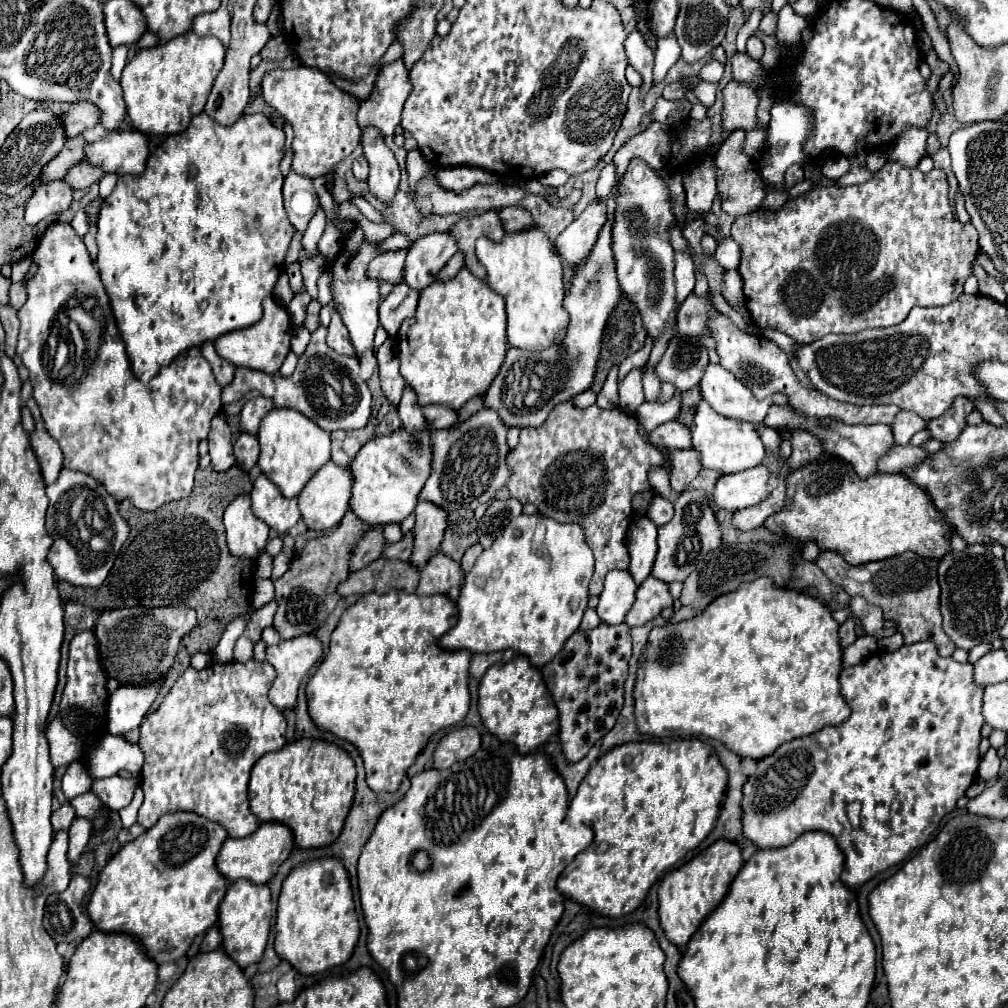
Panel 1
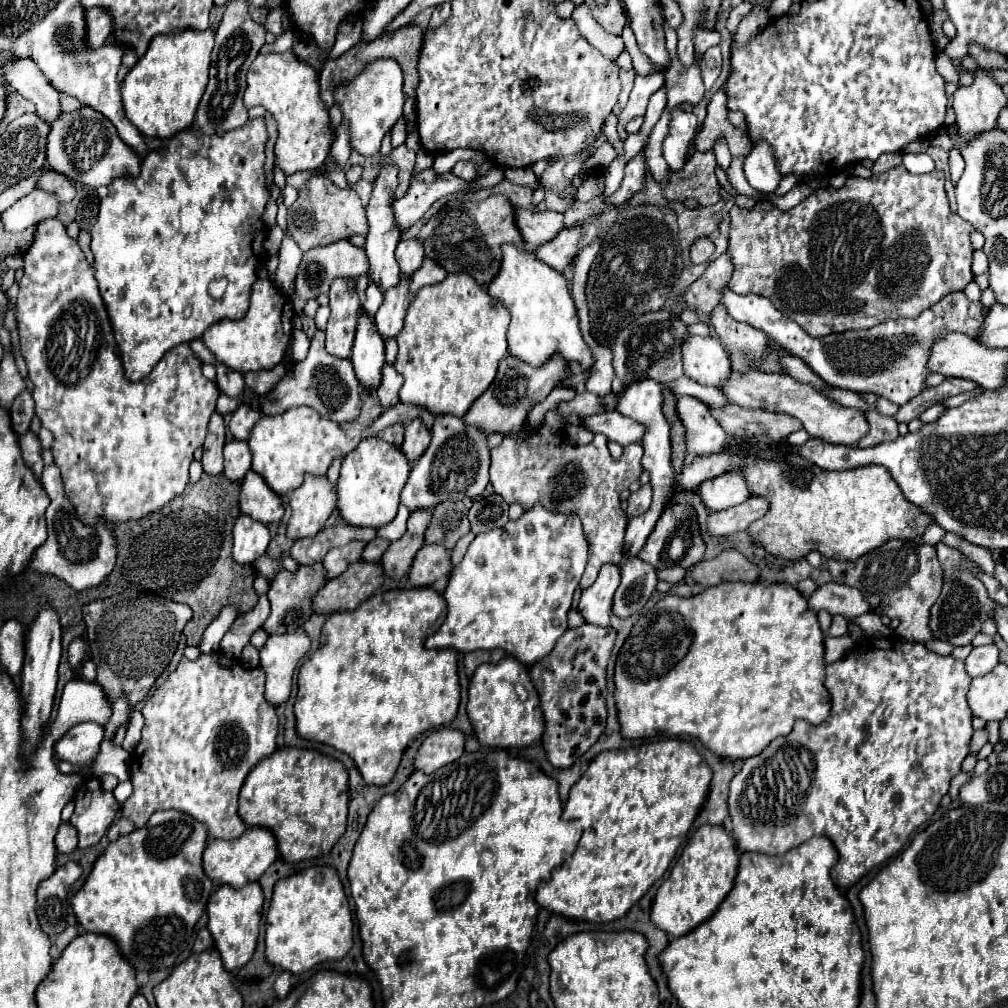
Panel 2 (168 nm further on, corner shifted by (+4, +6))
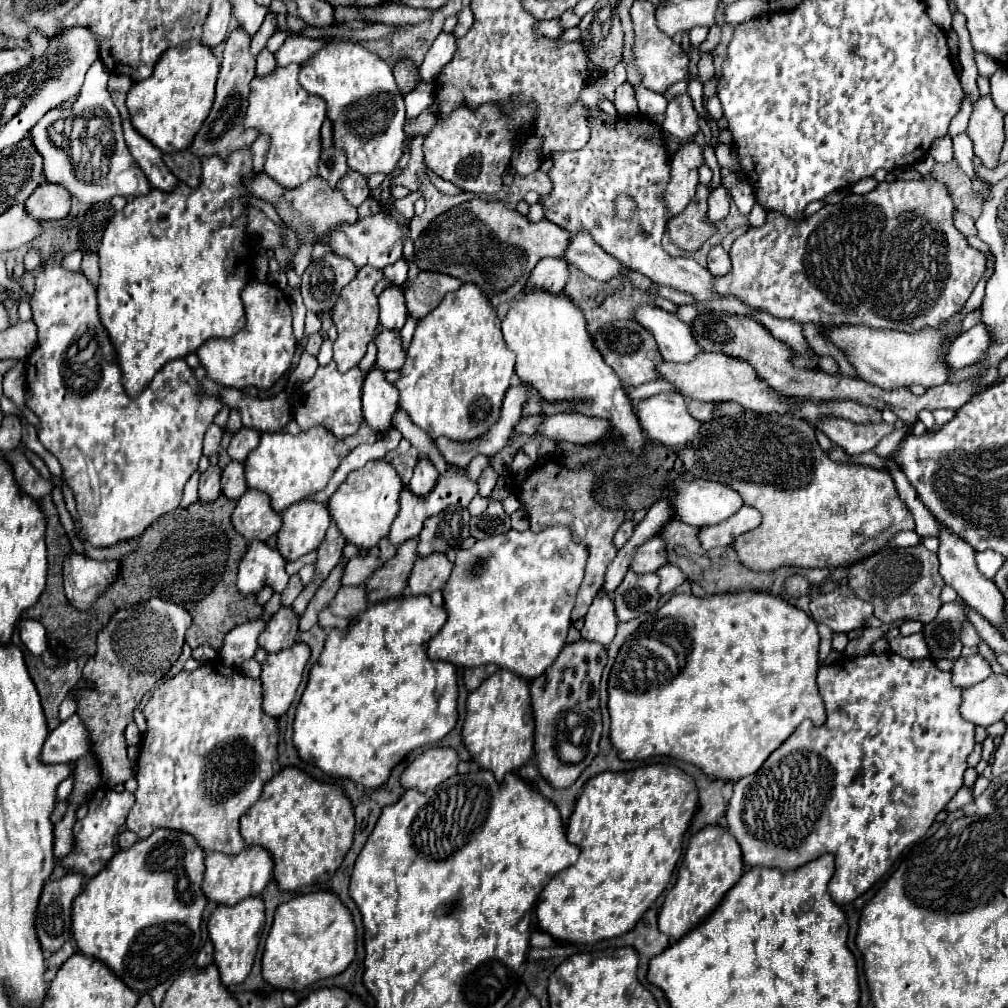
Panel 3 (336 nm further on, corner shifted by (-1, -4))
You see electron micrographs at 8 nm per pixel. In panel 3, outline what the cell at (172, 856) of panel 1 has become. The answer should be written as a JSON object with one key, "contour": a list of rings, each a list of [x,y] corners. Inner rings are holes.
{"contour":[[[157,829],[131,849],[117,851],[73,901],[71,925],[77,951],[105,963],[135,993],[147,993],[169,977],[177,977],[187,969],[201,943],[199,927],[207,905],[207,897],[201,891],[203,859],[205,851],[191,835],[169,829]]]}

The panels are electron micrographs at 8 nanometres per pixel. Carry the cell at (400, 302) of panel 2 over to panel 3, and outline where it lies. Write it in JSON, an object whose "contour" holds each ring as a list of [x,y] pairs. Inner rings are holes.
{"contour":[[[381,329],[379,337],[375,339],[377,345],[377,363],[375,367],[381,371],[399,371],[405,363],[405,353],[401,349],[401,337],[397,331]]]}

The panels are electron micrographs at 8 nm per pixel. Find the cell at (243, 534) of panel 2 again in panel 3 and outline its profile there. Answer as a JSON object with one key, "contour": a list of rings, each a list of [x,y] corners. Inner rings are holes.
{"contour":[[[253,541],[245,559],[239,563],[237,589],[243,595],[257,595],[263,587],[271,587],[281,593],[287,587],[289,575],[285,571],[285,559],[279,551],[273,551],[261,541]]]}

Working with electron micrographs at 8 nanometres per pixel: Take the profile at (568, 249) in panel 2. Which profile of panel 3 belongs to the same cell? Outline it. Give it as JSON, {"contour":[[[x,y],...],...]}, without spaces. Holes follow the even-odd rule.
{"contour":[[[545,257],[535,265],[525,291],[541,289],[547,293],[561,293],[565,287],[565,279],[569,277],[569,265],[557,257]]]}

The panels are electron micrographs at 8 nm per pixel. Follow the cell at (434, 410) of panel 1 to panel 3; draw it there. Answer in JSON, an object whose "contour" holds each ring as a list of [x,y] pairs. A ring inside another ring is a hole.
{"contour":[[[313,427],[301,435],[291,433],[265,433],[259,445],[245,459],[245,481],[249,489],[257,489],[269,495],[273,511],[281,513],[285,507],[307,499],[327,487],[333,471],[339,465],[335,455],[337,439],[323,427]]]}

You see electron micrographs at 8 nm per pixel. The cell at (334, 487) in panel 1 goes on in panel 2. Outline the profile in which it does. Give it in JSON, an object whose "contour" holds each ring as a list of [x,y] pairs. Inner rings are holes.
{"contour":[[[306,475],[304,483],[292,493],[292,517],[288,521],[288,537],[314,537],[322,531],[336,509],[336,485],[326,475]]]}

